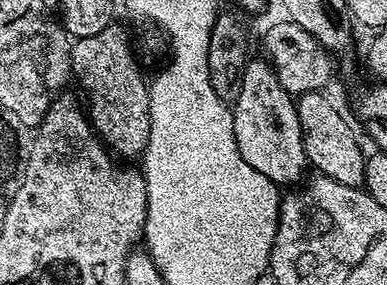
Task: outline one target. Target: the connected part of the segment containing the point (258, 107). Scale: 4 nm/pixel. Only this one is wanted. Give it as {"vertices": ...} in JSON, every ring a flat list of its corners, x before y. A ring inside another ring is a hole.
{"vertices":[[251,58,245,67,240,95,232,105,233,135,244,161,280,187,293,186,308,169,297,102,280,85,269,60]]}

